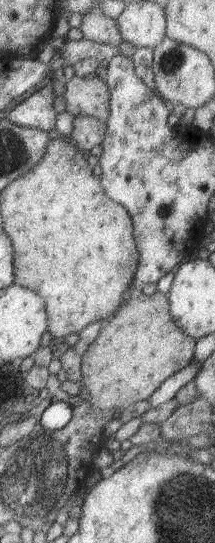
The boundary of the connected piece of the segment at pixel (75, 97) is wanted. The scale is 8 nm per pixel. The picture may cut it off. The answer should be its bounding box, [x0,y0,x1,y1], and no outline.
[65,73,112,121]

